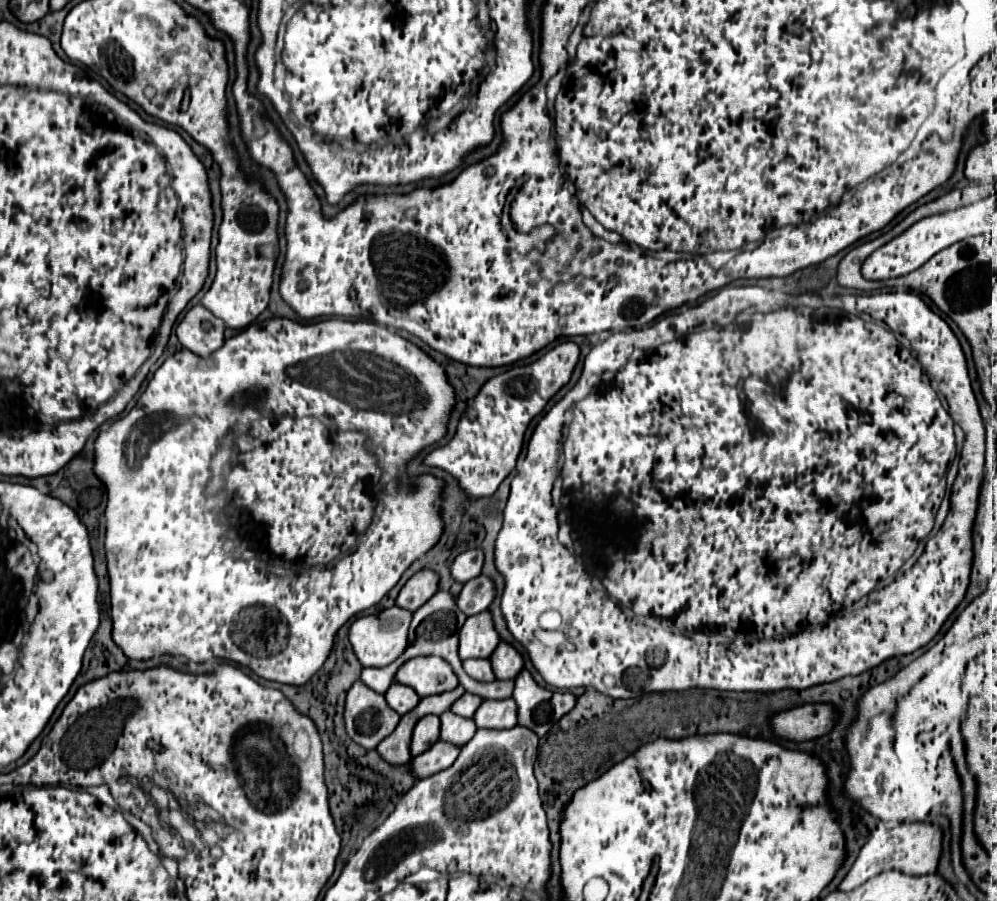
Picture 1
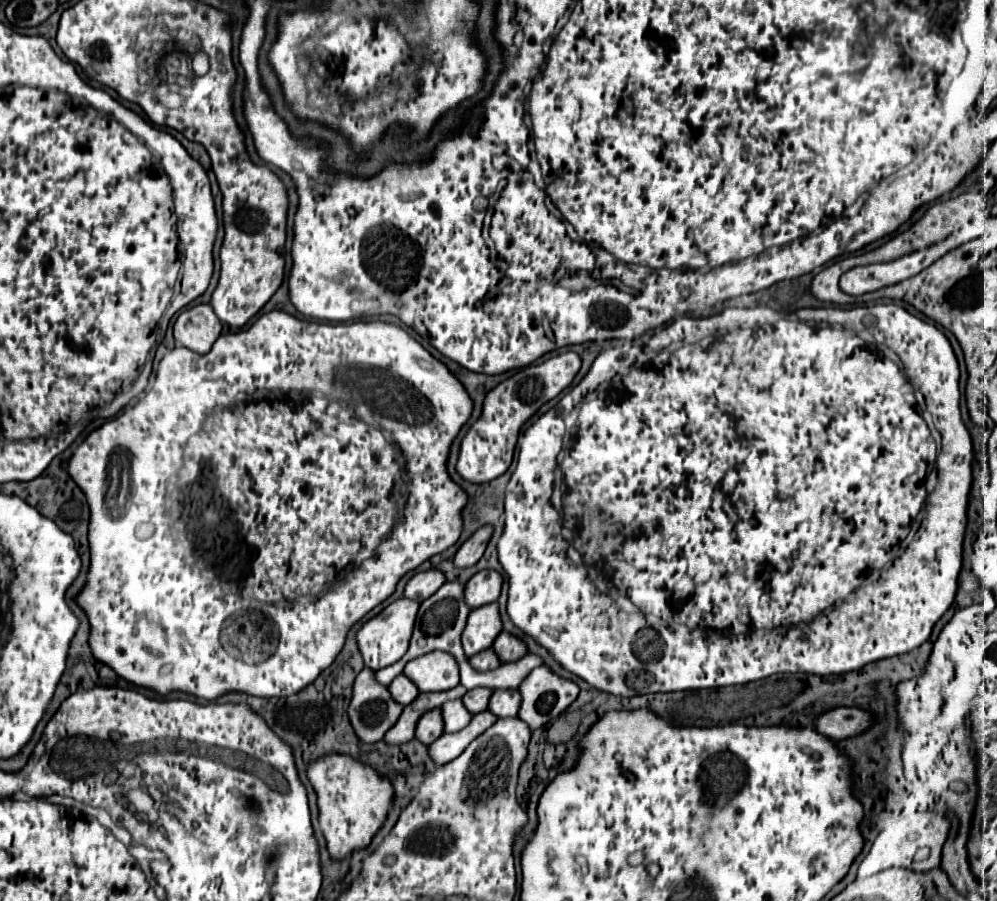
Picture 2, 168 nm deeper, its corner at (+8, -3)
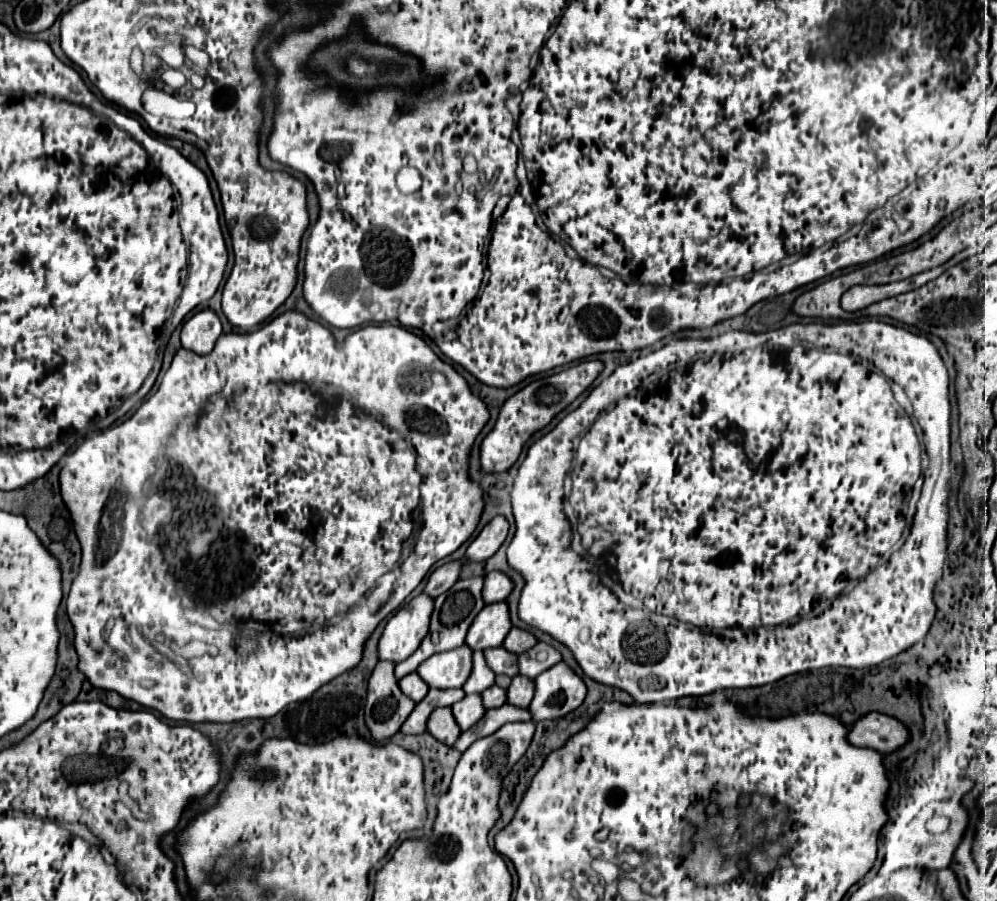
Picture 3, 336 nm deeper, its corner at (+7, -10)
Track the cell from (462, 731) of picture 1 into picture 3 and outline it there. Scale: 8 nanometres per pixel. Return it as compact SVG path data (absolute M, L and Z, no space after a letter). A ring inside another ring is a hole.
M471 694L471 696L465 696L463 700L455 702L453 708L453 716L457 720L457 724L461 726L461 730L467 730L471 728L475 722L479 722L485 714L485 706L483 706L483 698L481 694Z

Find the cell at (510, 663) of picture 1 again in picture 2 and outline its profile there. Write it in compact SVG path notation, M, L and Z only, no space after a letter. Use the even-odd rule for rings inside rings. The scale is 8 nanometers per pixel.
M502 631L496 637L492 649L496 651L500 663L512 663L512 661L518 661L526 655L526 645L520 639L516 639L514 635L506 633L506 631Z

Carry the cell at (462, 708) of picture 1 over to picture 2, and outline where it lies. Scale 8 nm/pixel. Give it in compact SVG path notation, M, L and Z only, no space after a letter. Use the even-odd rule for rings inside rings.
M472 689L462 697L462 703L468 709L468 713L476 715L476 713L486 711L486 703L488 703L490 695L492 695L490 689Z

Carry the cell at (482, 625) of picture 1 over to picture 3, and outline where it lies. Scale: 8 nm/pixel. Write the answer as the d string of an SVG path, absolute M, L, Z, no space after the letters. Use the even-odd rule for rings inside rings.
M495 602L487 604L477 618L473 620L469 634L467 634L467 644L473 650L487 650L501 646L507 632L511 630L511 618L509 618L509 606L507 602Z

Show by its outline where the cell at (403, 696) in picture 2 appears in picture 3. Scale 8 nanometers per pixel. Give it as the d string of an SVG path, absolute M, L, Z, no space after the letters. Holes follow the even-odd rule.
M411 672L403 680L399 680L399 686L401 686L403 694L407 694L409 698L413 698L415 702L421 702L425 698L427 690L429 690L427 682L417 672Z

